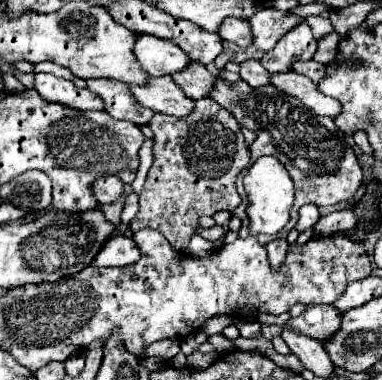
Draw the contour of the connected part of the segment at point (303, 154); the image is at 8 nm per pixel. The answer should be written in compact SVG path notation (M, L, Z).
M217 77L213 91L209 93L213 101L225 107L241 125L257 133L251 149L251 163L263 155L277 157L295 183L295 203L291 209L291 221L279 233L287 237L287 233L295 227L299 219L299 207L305 203L315 203L319 207L337 205L355 195L361 185L361 167L353 149L349 147L345 135L335 127L331 117L315 115L309 107L305 107L299 99L277 91L271 85L263 85L253 89L245 81L227 81Z

